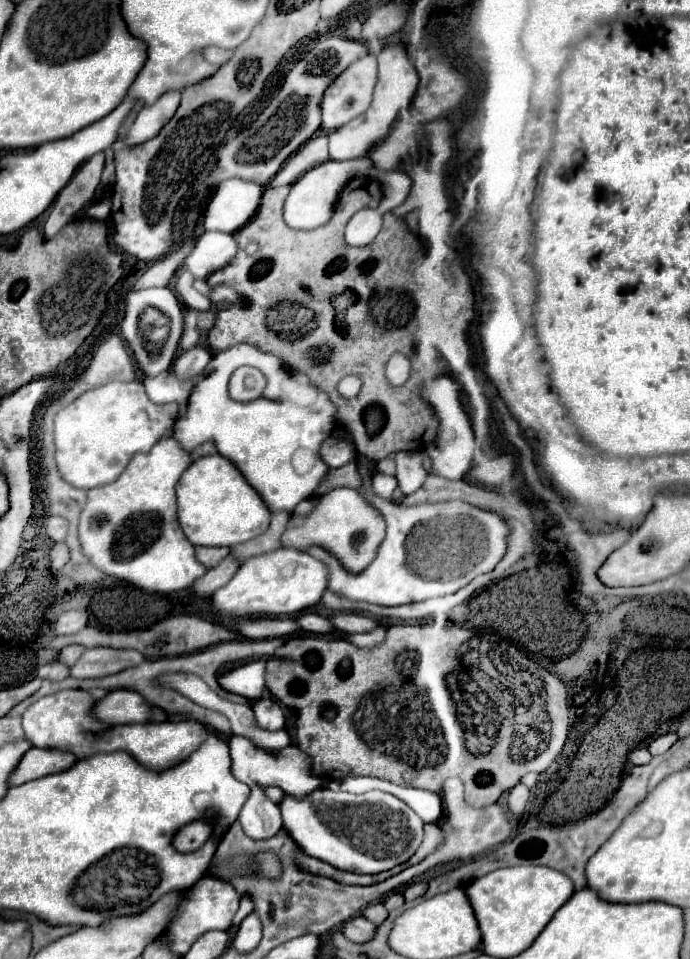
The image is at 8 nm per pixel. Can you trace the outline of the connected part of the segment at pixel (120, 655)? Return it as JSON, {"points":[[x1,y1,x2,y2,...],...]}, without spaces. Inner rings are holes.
{"points":[[90,648,84,650,80,660,70,668,72,678,104,678,122,672,130,666,144,662,144,656,136,650,116,650,116,648]]}

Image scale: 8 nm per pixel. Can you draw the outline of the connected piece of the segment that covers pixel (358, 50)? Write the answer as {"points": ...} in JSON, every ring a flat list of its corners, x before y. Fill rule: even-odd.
{"points":[[338,36,320,40,286,74,280,92,268,102,268,106,252,122,252,126,220,146,216,172,214,170,210,172,206,184,212,186,234,176,258,182,262,186,270,184,270,180,280,170,284,160,292,152,296,152,306,140,310,140,312,134,320,128,320,100,326,86,330,86,338,74,342,74,352,62,356,62,366,54,368,54,366,46,354,40,346,40]]}

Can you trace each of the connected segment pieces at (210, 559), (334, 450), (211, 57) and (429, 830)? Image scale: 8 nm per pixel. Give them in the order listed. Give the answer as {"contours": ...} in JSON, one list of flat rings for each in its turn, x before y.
{"contours":[[[198,546,196,548,196,558,206,568,214,568,224,556,228,556,228,552,230,552,228,548,204,548,204,546]],[[328,438,322,442,320,456,330,468,340,468,340,466,356,460,356,450,354,450,354,444,346,442,346,440]],[[208,46,208,48,204,50,204,58,206,58,208,62,212,62,212,64,226,64,230,56,232,56,232,52,226,52,226,50,216,48,216,46,214,46,214,48]],[[424,824,424,840,422,840,422,846,414,852,414,856,410,858,410,862,406,862,406,868,412,866,412,864,418,864,422,858,426,858,428,854,432,854,436,850,438,844,442,844,444,840,444,834,440,830,438,824]]]}

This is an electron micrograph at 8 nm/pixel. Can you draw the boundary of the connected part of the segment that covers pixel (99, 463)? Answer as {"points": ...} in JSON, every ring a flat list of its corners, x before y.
{"points":[[140,380,110,382,84,392,62,408,54,420,54,458,60,476,82,490,114,482,134,454,150,452,150,448,174,426,176,414,176,404,158,406,150,402]]}

